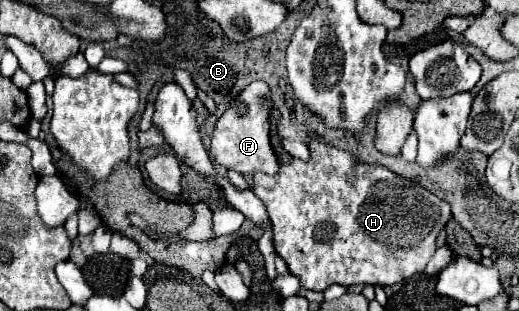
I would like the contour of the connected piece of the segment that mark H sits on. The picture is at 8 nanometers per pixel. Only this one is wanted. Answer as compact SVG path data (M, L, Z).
M310 139L308 147L314 159L318 159L318 165L306 167L300 159L292 159L290 165L282 165L276 177L254 175L252 185L254 195L268 207L274 225L274 247L286 261L288 271L300 277L302 285L312 291L324 291L334 283L396 285L400 279L422 273L436 251L436 235L450 219L450 205L426 191L420 183L404 179L386 167L362 165L350 153L322 145L316 139Z

